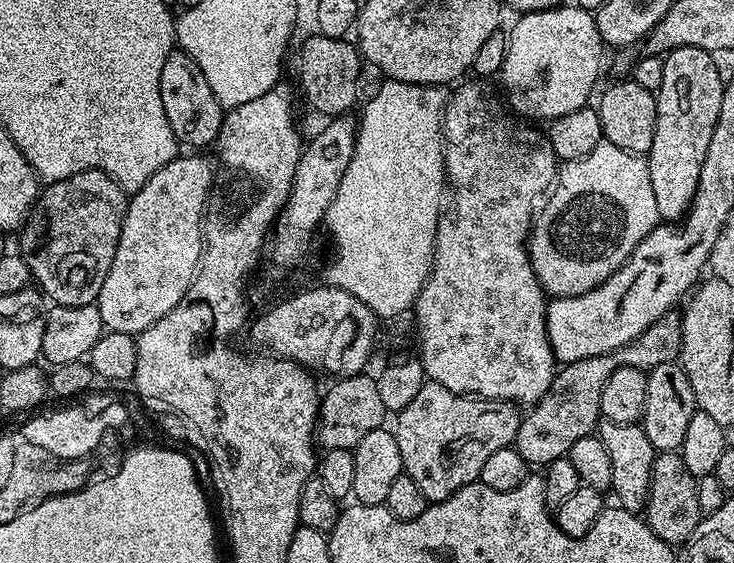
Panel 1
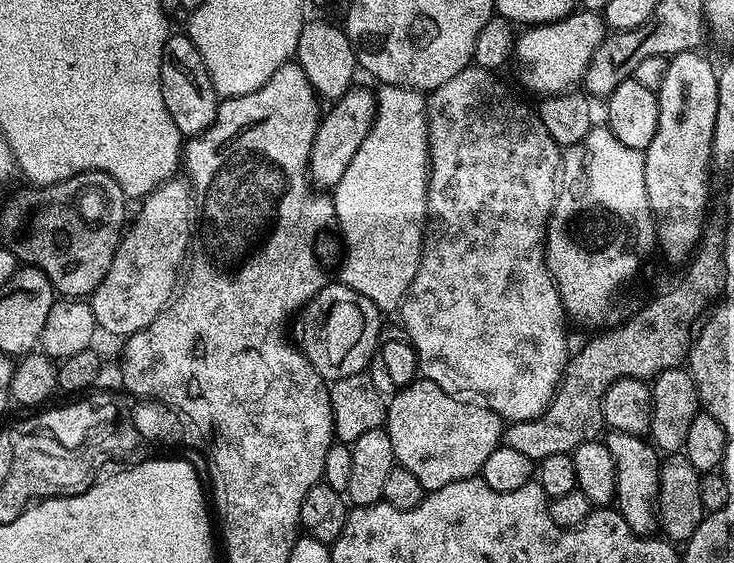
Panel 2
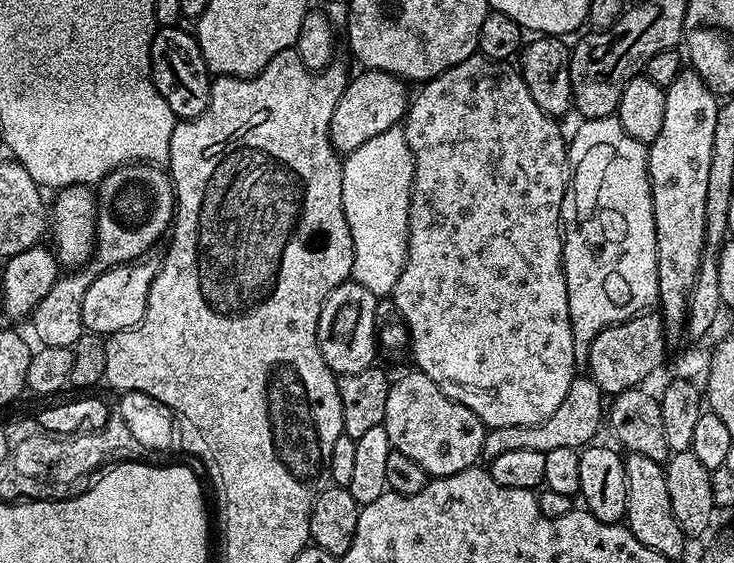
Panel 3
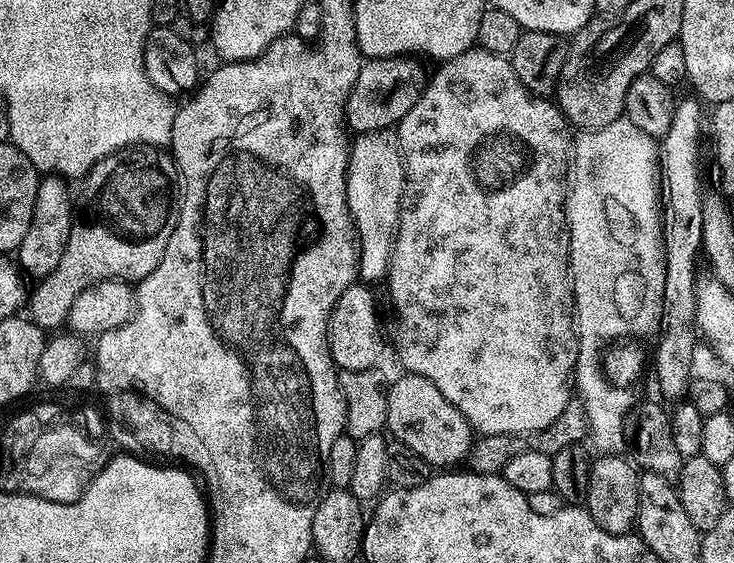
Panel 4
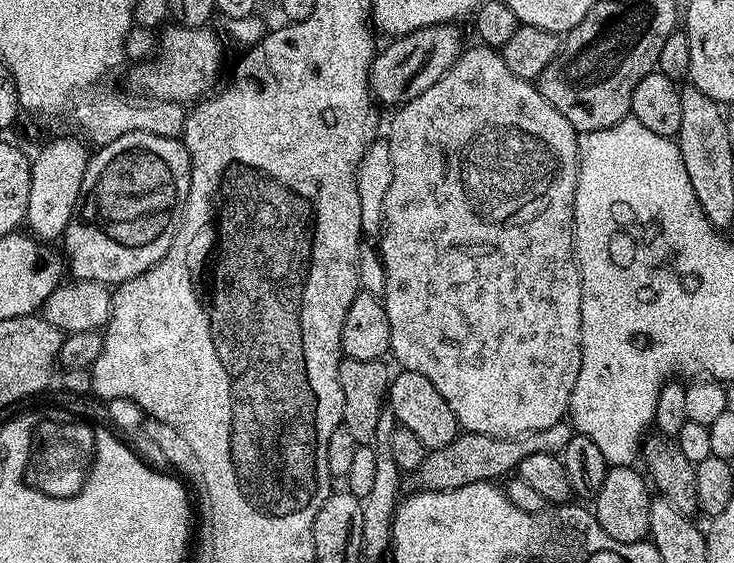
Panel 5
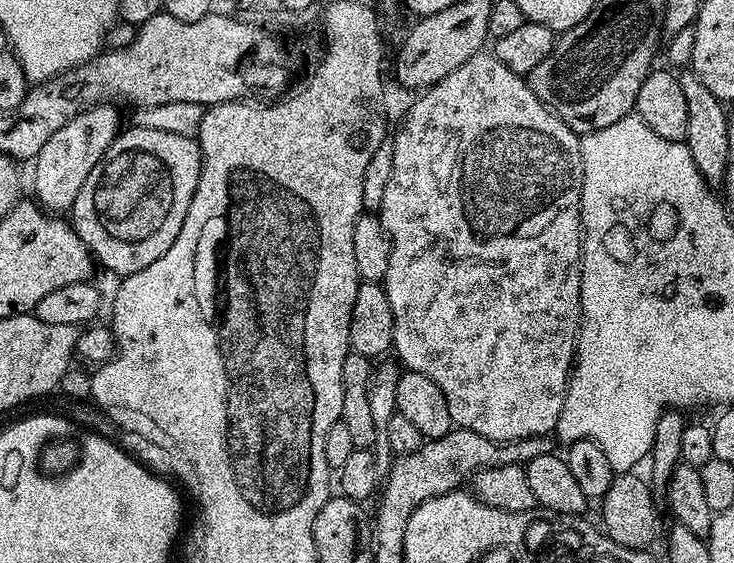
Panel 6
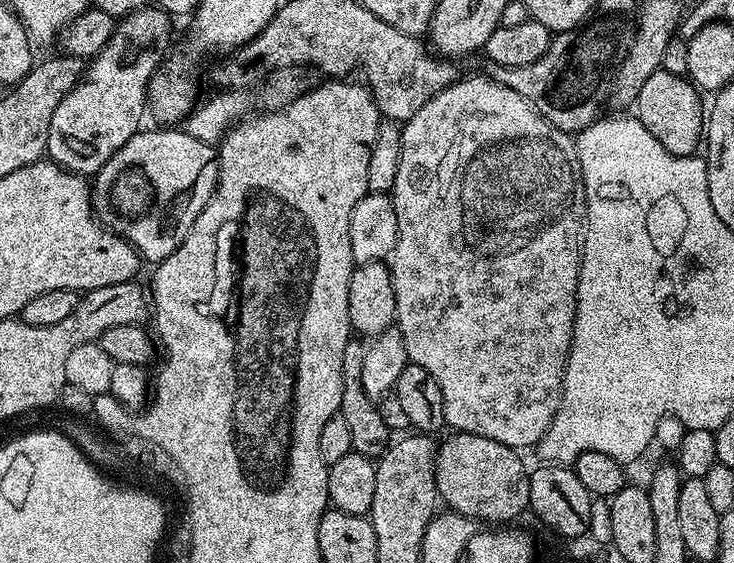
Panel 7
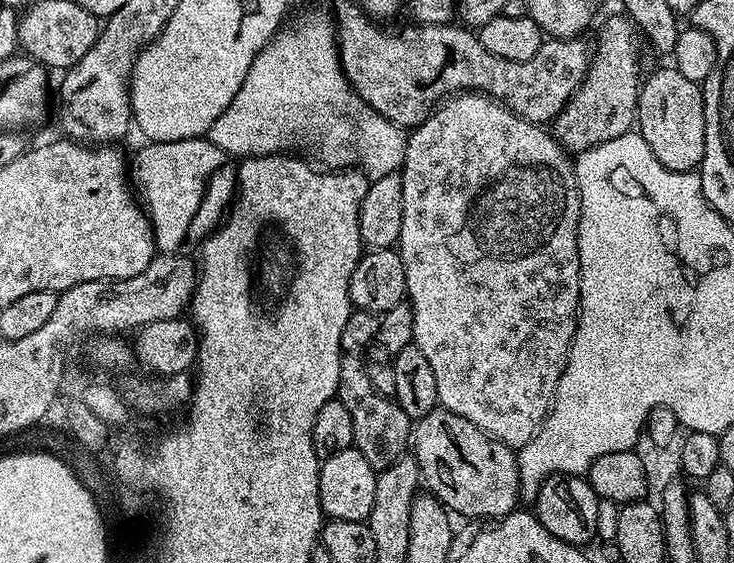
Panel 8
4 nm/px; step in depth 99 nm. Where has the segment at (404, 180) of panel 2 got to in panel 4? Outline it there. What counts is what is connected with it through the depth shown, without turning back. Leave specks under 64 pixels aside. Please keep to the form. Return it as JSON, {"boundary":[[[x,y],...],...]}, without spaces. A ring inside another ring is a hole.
{"boundary":[[[379,128],[373,132],[361,132],[351,141],[348,153],[348,181],[346,198],[352,222],[356,225],[356,238],[360,249],[359,275],[365,281],[383,281],[388,275],[388,263],[392,257],[392,242],[396,239],[396,227],[400,221],[400,199],[404,196],[404,159],[400,156],[400,139],[392,128]]]}

